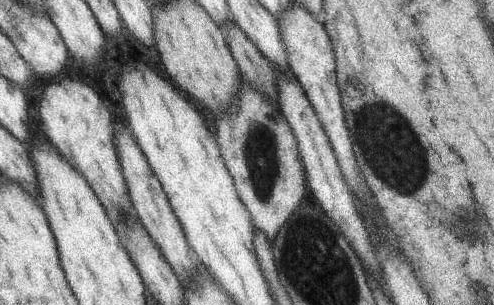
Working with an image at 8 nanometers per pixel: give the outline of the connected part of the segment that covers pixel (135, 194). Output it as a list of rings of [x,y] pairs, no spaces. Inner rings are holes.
[[[113,120],[114,143],[128,188],[128,195],[133,205],[134,215],[137,216],[139,224],[145,227],[153,242],[159,247],[162,256],[173,267],[178,278],[186,285],[198,277],[201,262],[189,246],[181,223],[177,220],[159,179],[147,164],[147,159],[143,156],[141,148],[137,148],[137,142],[125,130],[123,123],[116,122],[119,122],[119,120]]]

